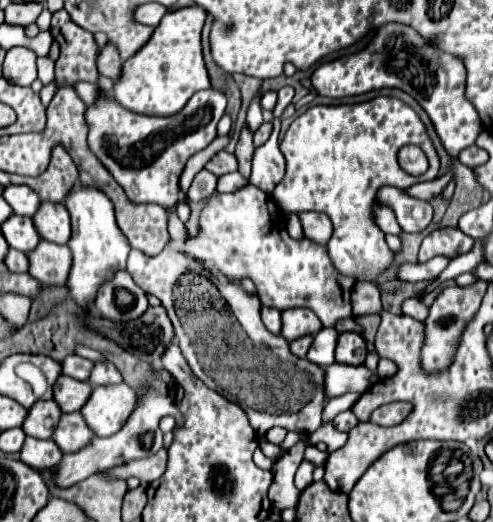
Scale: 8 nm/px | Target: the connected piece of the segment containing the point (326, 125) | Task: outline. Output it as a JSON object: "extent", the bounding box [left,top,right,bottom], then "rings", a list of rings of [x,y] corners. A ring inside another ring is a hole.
{"extent":[272,98,440,282],"rings":[[[376,98],[372,102],[364,104],[348,104],[348,106],[314,106],[312,110],[298,116],[290,128],[284,134],[284,144],[280,142],[280,152],[284,152],[286,158],[286,176],[282,182],[274,188],[272,198],[276,204],[280,204],[286,212],[304,212],[304,210],[316,210],[330,216],[334,224],[334,234],[328,242],[328,252],[342,274],[358,276],[360,282],[374,282],[376,274],[386,270],[392,264],[392,250],[388,248],[382,230],[374,224],[372,218],[372,204],[376,200],[376,192],[382,186],[394,186],[394,188],[410,188],[412,184],[434,180],[440,170],[440,160],[434,150],[434,146],[428,142],[426,128],[416,112],[410,112],[410,106],[396,98]],[[416,144],[420,146],[430,162],[430,168],[422,176],[410,176],[404,170],[400,170],[396,154],[402,146]]]}

